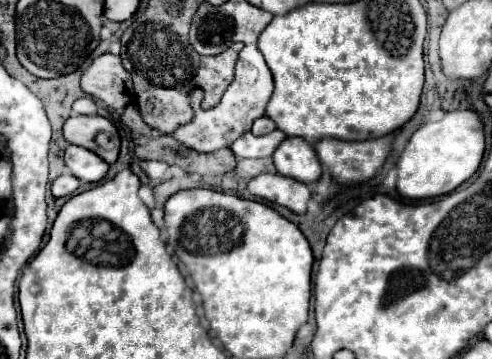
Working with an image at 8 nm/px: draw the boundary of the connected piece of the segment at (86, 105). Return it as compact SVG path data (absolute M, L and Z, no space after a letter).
M79 98L79 100L75 100L73 114L97 114L95 102L91 98Z

